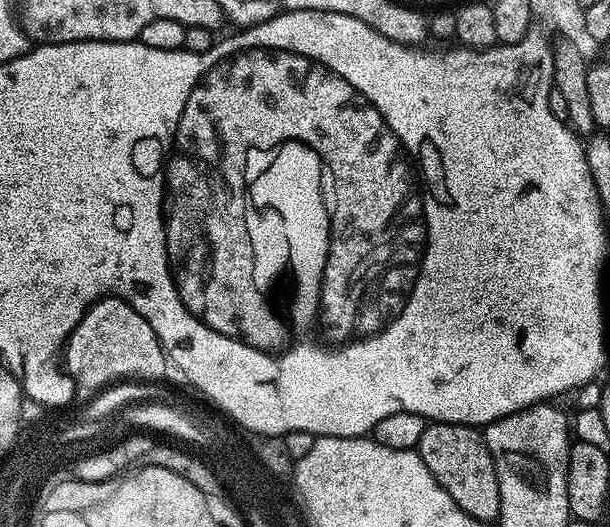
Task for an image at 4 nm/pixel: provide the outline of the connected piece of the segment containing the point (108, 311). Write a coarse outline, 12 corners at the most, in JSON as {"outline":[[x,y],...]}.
{"outline":[[121,297],[73,328],[63,366],[87,402],[122,378],[160,381],[169,360]]}

